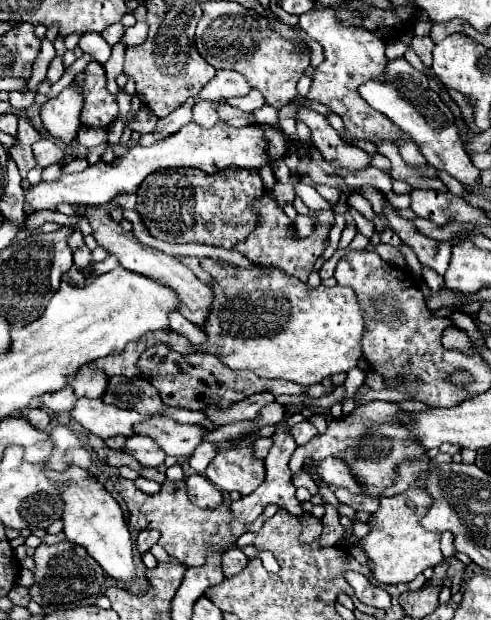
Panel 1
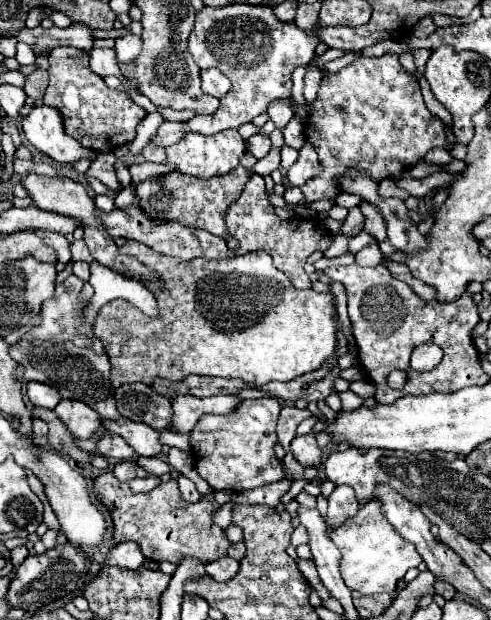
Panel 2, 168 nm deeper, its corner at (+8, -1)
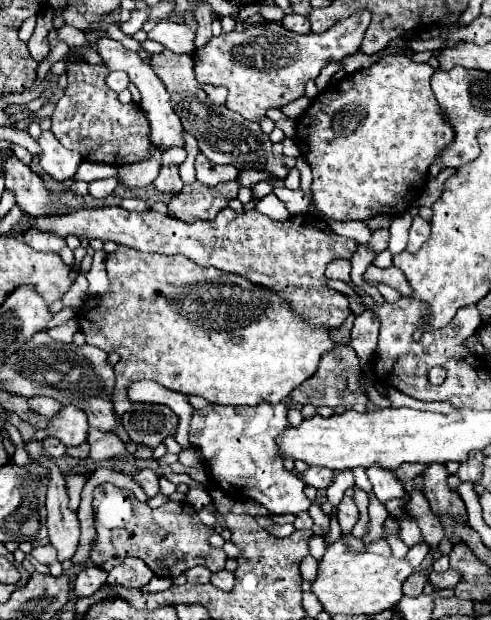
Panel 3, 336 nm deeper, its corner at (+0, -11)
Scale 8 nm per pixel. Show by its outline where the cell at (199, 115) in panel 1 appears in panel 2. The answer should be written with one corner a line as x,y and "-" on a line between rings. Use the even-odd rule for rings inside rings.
162,123
156,131
156,135
150,139
150,143
156,147
174,145
176,141
180,141
184,137
182,127
184,127
184,123

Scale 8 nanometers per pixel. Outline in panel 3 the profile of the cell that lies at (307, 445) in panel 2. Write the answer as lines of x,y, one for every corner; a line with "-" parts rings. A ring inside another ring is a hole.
310,465
310,467
302,473
302,479
304,479
306,485
312,485
312,487
316,487
316,489
326,489
326,487
332,483
334,473
328,471
326,467
312,467
312,465

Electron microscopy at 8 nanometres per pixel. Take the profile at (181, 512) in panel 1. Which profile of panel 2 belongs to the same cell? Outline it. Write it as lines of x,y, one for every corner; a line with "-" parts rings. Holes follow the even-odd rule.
108,471
94,479
92,491
112,515
112,539
116,543
136,541
148,561
180,563
182,557
196,557
202,563
210,563
220,557
226,557
230,543
226,541
224,531
212,523
212,513
216,511
216,505
206,497
196,503
184,501
174,479
170,479
168,483
160,483
152,493
140,495
132,493
128,483
118,481
114,473

